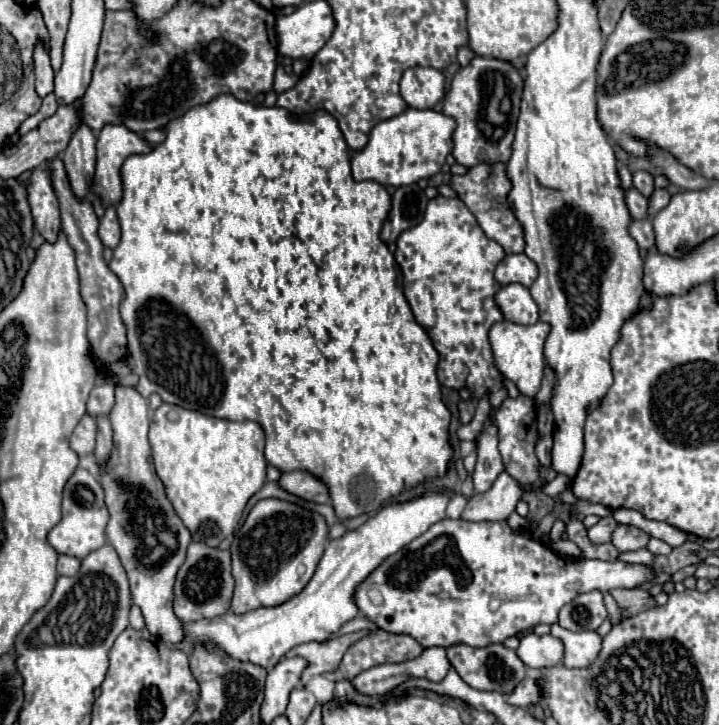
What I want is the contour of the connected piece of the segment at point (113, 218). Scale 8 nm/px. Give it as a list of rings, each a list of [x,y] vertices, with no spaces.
[[[106,206],[104,216],[100,218],[100,240],[104,246],[108,248],[116,248],[118,240],[120,240],[120,224],[118,224],[118,216],[116,216],[116,208],[114,206]]]

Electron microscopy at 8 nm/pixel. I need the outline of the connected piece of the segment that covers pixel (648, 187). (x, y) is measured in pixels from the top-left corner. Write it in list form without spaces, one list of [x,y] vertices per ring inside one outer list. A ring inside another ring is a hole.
[[[642,170],[634,172],[632,174],[632,182],[634,182],[634,188],[646,198],[654,192],[654,178],[648,172],[642,172]]]

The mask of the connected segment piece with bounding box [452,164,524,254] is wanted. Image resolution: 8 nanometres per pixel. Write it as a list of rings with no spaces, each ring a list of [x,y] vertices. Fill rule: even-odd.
[[[478,164],[470,168],[464,176],[452,176],[452,188],[458,192],[458,198],[470,208],[470,212],[476,216],[480,228],[484,234],[492,240],[496,240],[506,254],[520,254],[524,252],[524,232],[520,222],[516,220],[506,196],[510,190],[510,180],[506,180],[506,168],[504,164]]]

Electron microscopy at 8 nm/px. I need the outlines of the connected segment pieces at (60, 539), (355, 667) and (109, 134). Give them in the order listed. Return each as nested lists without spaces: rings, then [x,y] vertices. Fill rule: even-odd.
[[[76,468],[76,472],[72,474],[72,478],[68,480],[66,488],[64,488],[64,500],[62,500],[62,520],[58,524],[58,530],[50,530],[48,532],[48,544],[58,552],[58,554],[68,554],[74,558],[84,558],[90,552],[102,548],[106,544],[106,524],[108,524],[110,514],[106,512],[104,500],[102,500],[102,488],[98,484],[98,480],[84,468]],[[80,488],[88,488],[94,494],[94,502],[90,504],[82,504],[78,502],[78,490]],[[98,526],[98,528],[94,528]]]
[[[376,630],[370,632],[368,636],[364,636],[362,640],[354,642],[338,670],[326,674],[326,678],[340,682],[340,680],[350,680],[354,676],[358,676],[358,672],[364,672],[372,666],[378,664],[390,664],[390,662],[406,662],[406,660],[414,660],[424,652],[424,648],[408,634],[392,634],[386,630]]]
[[[106,126],[98,134],[98,162],[92,190],[102,198],[102,204],[118,204],[122,198],[122,180],[118,168],[126,156],[134,152],[150,152],[150,144],[140,138],[140,134],[130,132],[122,126]]]

